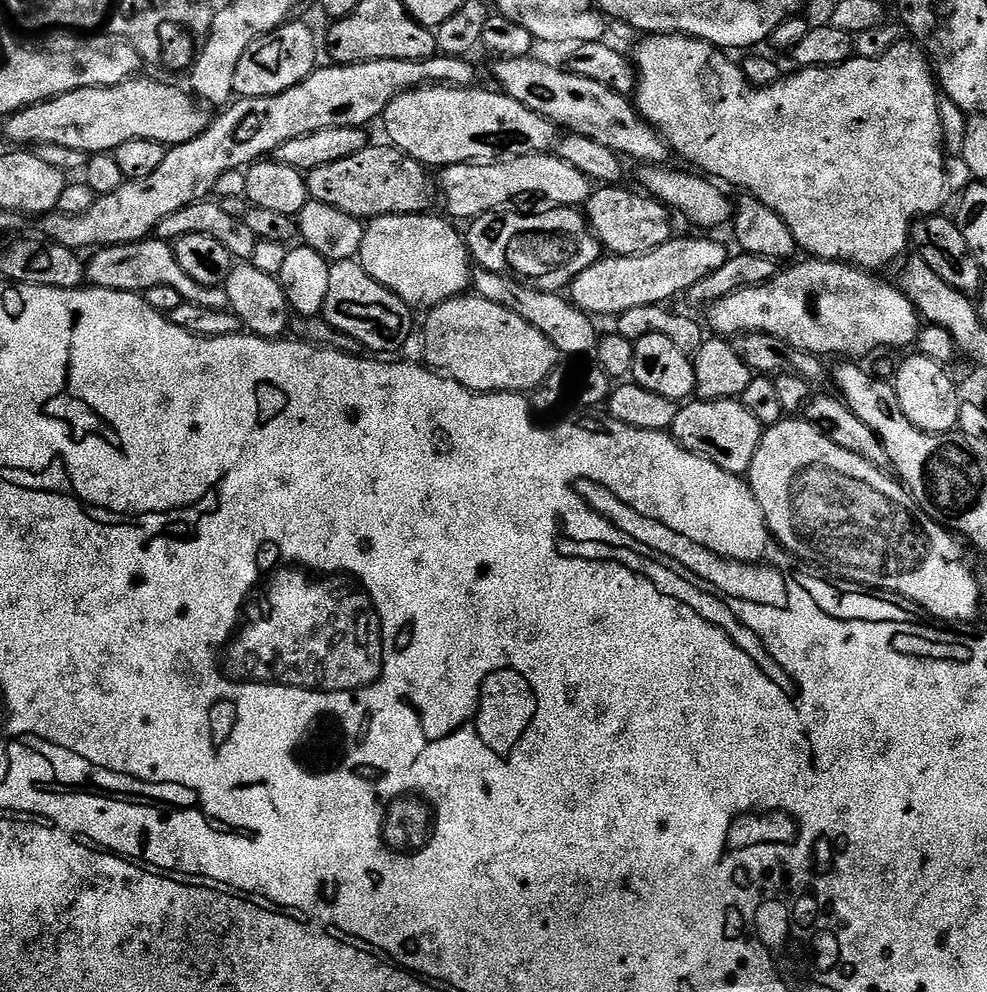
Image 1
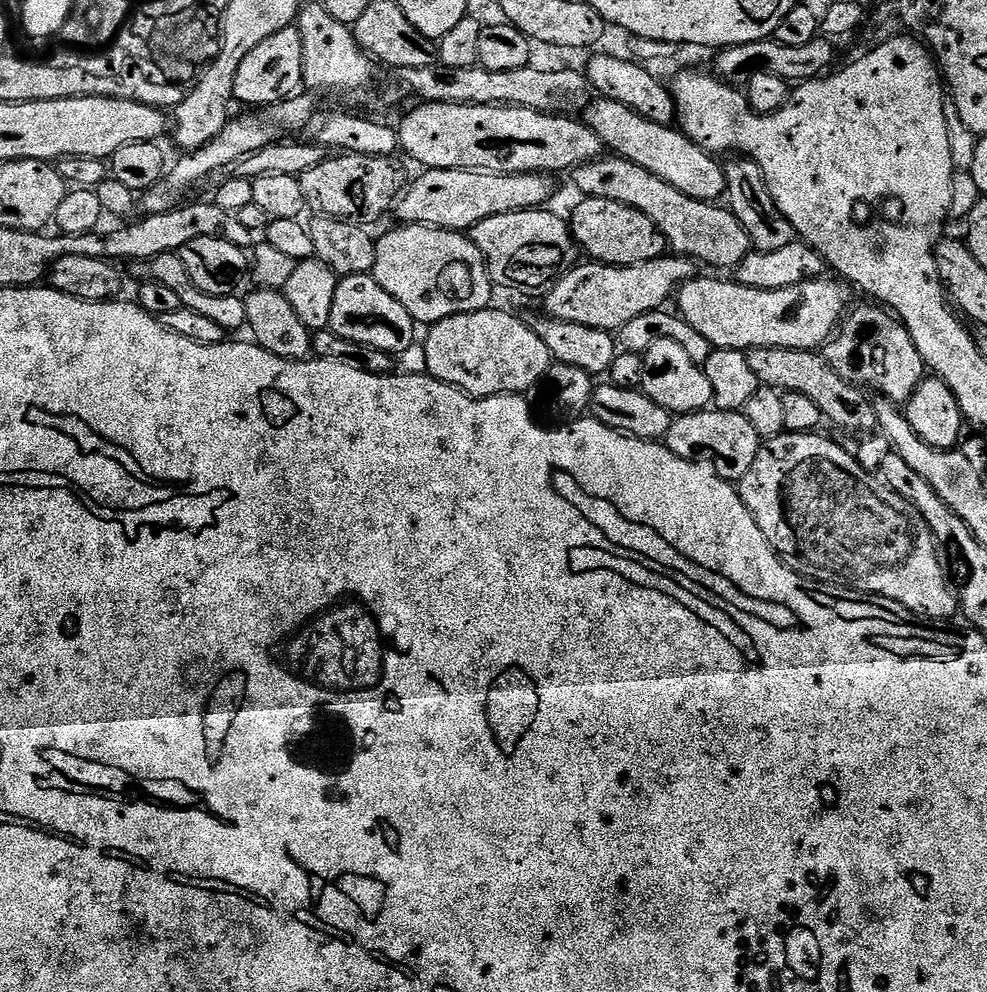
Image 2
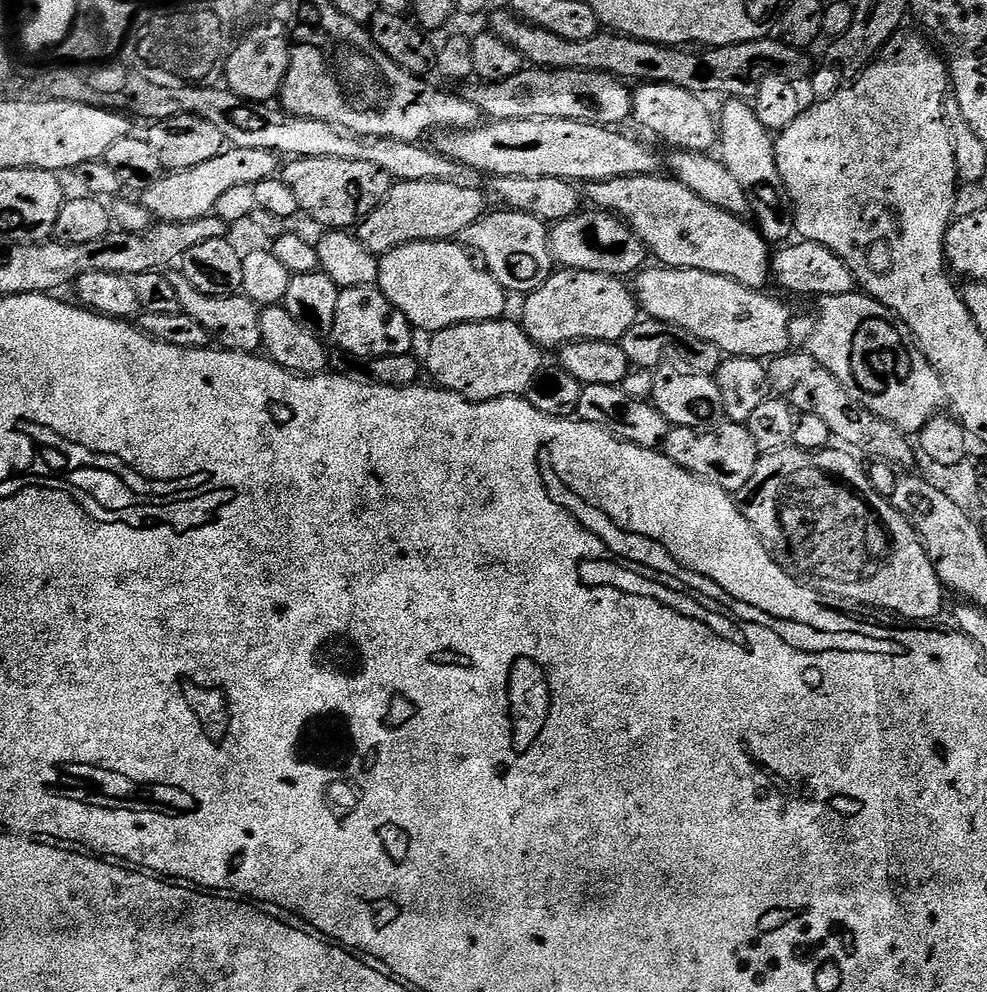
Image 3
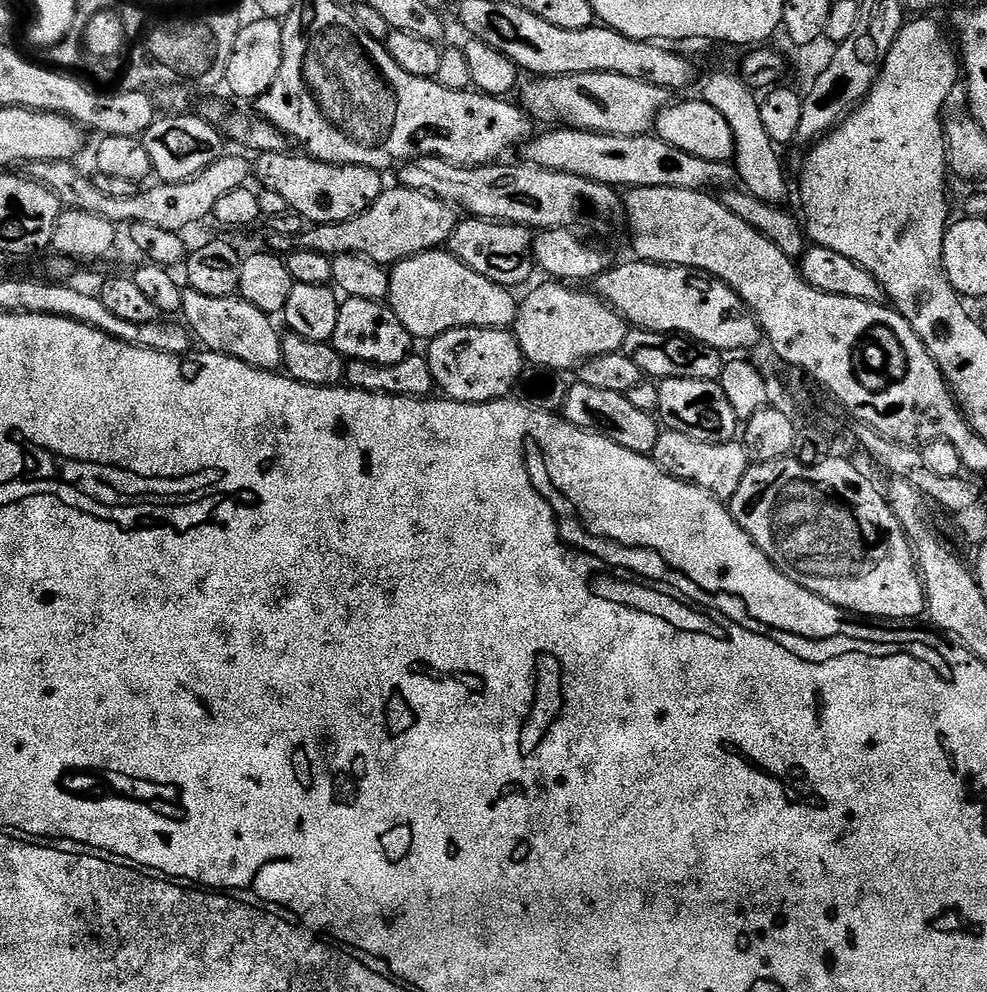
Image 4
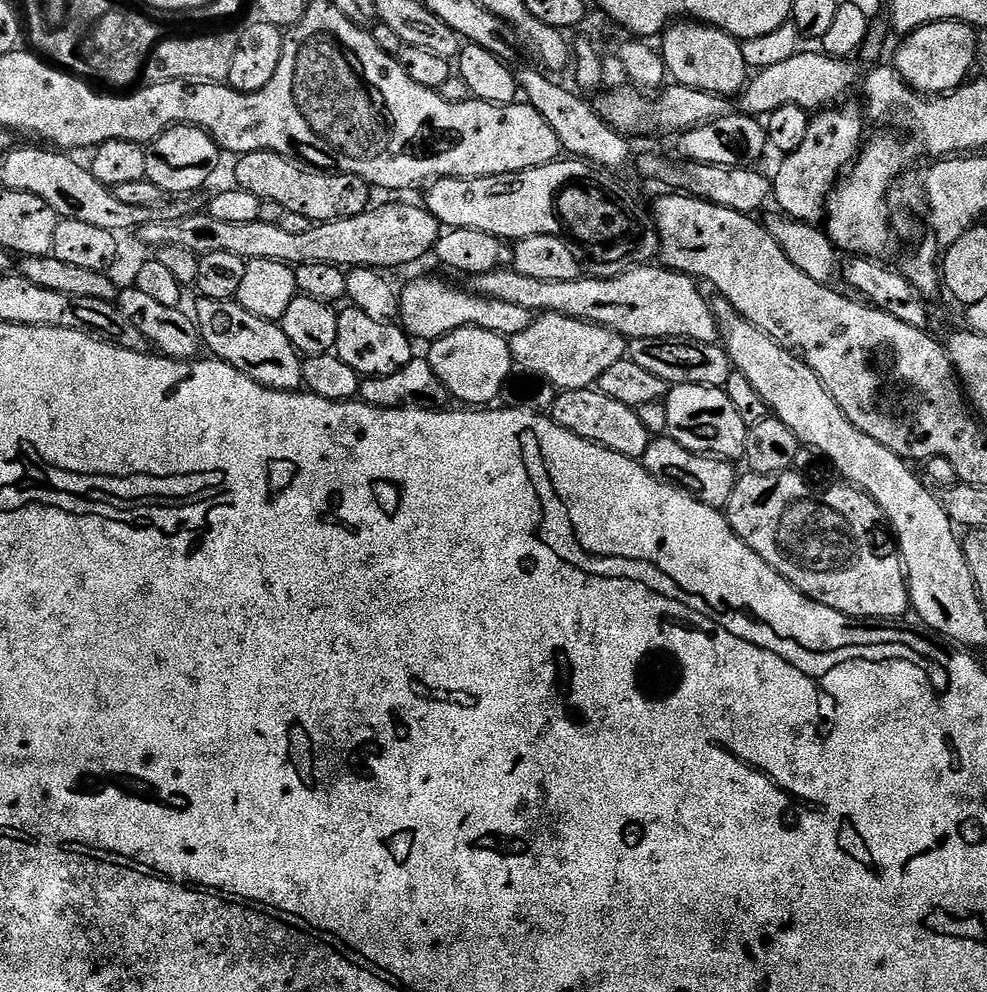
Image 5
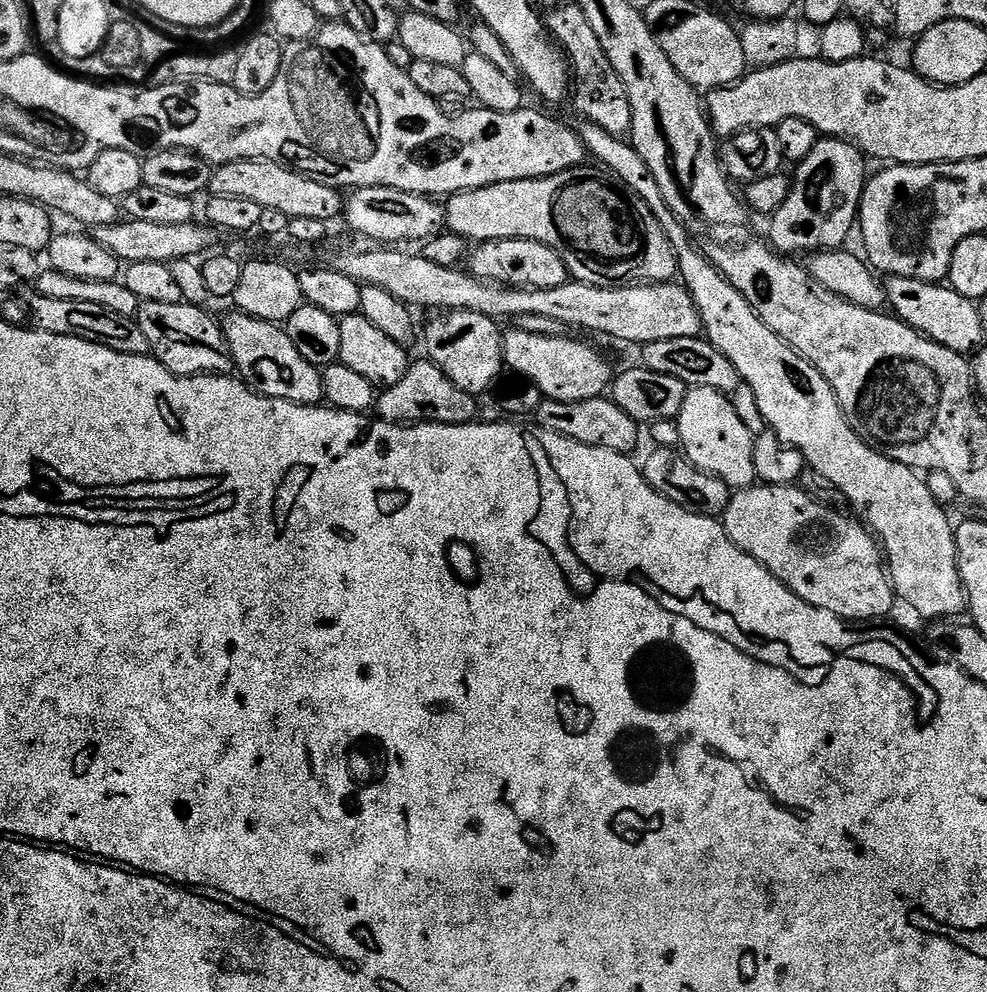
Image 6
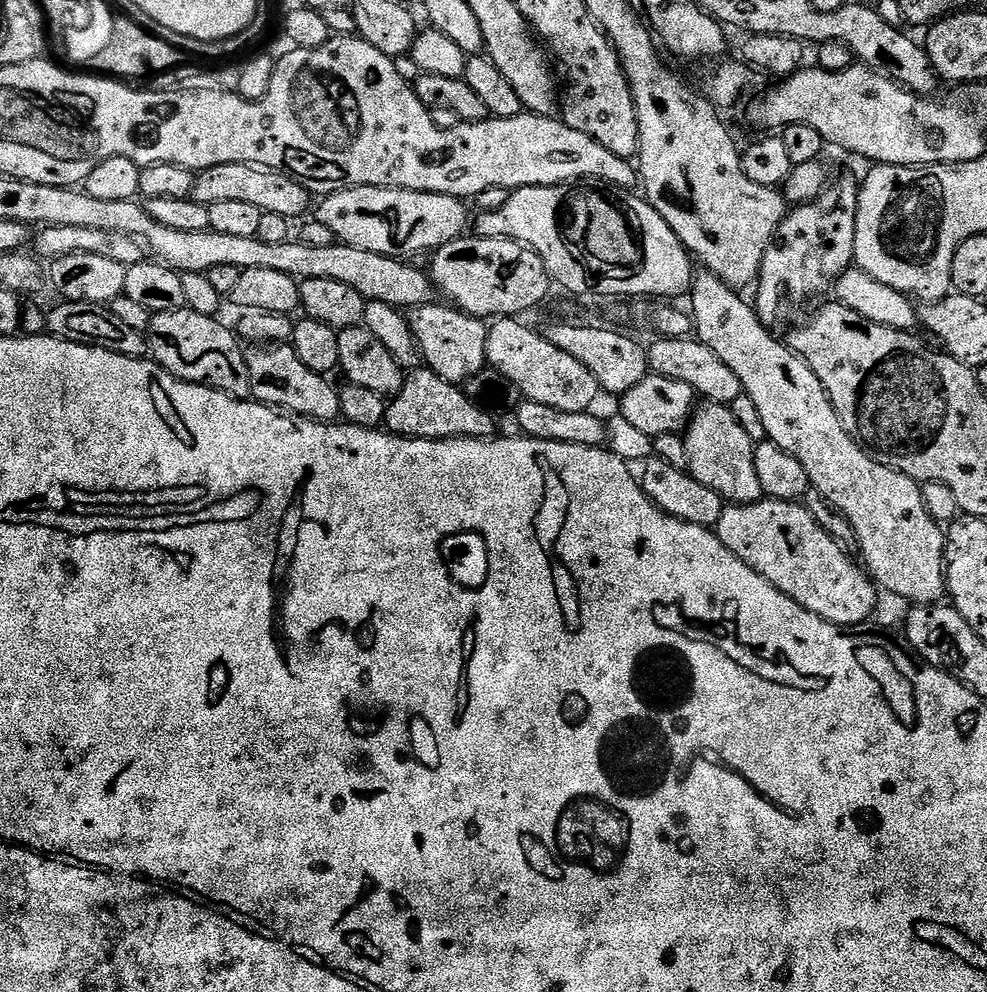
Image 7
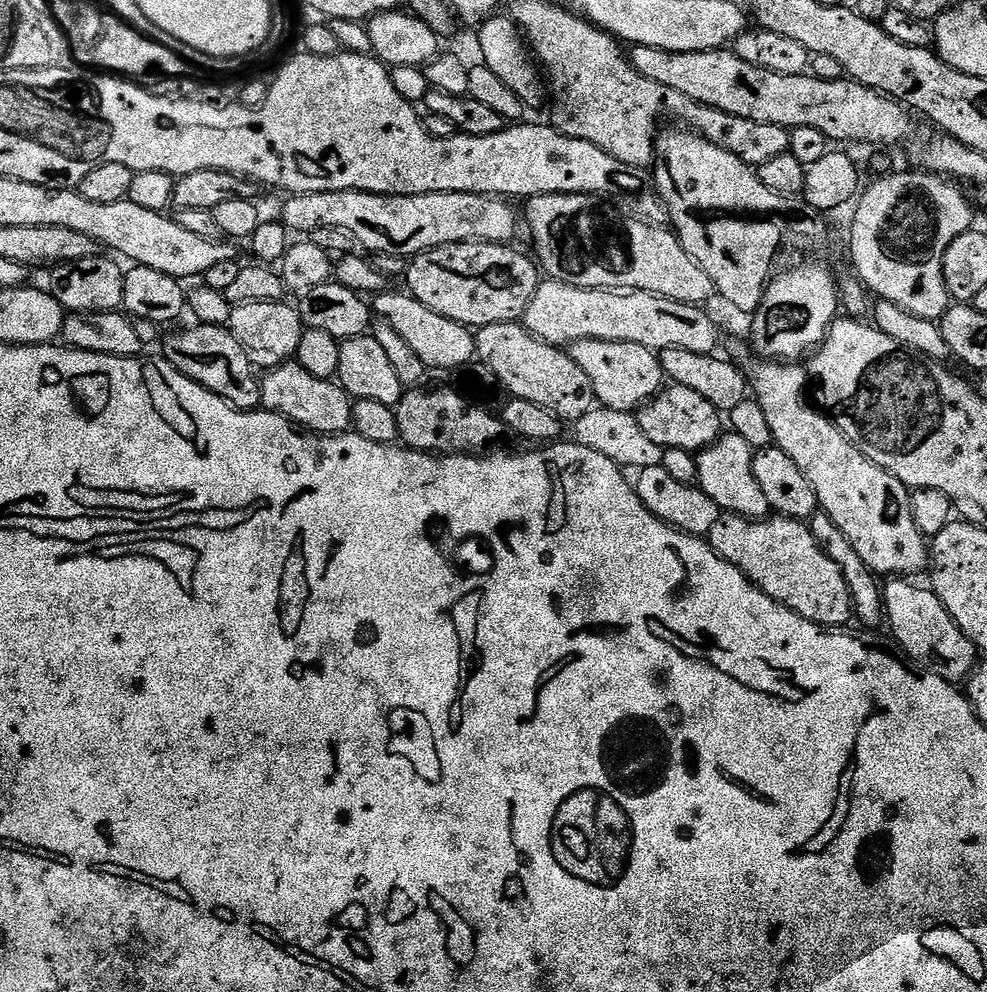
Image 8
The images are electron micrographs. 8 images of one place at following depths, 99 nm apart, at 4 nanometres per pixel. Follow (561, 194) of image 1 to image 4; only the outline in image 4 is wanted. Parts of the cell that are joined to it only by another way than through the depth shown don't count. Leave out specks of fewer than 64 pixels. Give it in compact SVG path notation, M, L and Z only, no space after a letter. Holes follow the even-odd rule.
M403 186L395 187L385 187L384 193L364 213L352 220L337 224L318 224L301 232L298 237L299 247L330 257L357 252L366 258L374 258L374 262L385 266L423 252L443 249L458 223L452 205L445 204L437 196L430 196L426 192Z

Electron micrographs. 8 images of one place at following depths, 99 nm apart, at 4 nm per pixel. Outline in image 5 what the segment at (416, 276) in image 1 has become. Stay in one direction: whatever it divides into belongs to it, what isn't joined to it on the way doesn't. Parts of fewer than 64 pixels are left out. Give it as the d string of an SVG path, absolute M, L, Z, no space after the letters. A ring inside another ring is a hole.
M432 276L418 277L413 284L402 288L399 298L399 323L409 337L417 341L441 340L446 334L459 328L481 328L511 338L522 334L522 330L526 330L526 326L530 326L534 319L534 314L526 310L526 306L513 306L511 302L489 300L487 296L478 296L471 290L463 292L462 289L455 288L444 280L435 280Z

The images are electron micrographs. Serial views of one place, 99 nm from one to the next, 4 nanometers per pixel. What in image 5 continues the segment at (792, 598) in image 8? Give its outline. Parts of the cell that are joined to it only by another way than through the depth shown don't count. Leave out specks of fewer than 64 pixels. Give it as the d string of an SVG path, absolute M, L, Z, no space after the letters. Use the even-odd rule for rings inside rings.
M799 471L778 474L748 472L737 479L726 515L730 526L773 568L789 580L809 600L830 606L847 616L869 619L903 617L910 608L908 581L900 549L884 519L882 510L859 488L847 483L817 486L809 483Z

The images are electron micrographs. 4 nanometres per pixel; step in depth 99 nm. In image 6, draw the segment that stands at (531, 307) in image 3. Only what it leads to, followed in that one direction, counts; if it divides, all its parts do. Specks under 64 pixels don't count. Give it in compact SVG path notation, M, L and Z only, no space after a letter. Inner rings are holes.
M513 327L512 332L505 331L504 363L511 371L522 374L538 386L545 400L558 402L586 402L590 398L604 396L611 389L614 368L596 348L591 348L584 340L571 340L568 334L547 336L530 334L526 330Z

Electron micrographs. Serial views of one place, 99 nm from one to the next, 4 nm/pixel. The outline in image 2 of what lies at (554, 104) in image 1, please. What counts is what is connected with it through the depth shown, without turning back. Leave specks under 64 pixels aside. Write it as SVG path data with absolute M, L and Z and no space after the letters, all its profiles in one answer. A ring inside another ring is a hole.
M603 98L593 99L583 109L582 119L594 134L598 134L609 153L642 166L642 170L650 170L650 174L662 178L662 182L674 186L674 190L709 202L719 201L719 196L721 199L727 193L725 165L719 164L713 153L694 143L679 127L650 122L650 118L642 118L642 114L630 110L630 106Z

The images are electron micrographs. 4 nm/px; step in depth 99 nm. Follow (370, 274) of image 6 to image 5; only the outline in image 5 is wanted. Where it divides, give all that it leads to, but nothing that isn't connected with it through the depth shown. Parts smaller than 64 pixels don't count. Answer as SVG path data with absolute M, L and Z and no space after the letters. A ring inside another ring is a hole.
M501 266L470 280L471 291L489 300L526 306L533 314L557 312L570 318L588 320L612 328L628 340L686 336L690 340L713 343L718 336L718 321L709 297L700 293L701 285L691 276L663 266L629 268L613 280L581 278L570 282L542 282L542 278L519 276L515 268Z

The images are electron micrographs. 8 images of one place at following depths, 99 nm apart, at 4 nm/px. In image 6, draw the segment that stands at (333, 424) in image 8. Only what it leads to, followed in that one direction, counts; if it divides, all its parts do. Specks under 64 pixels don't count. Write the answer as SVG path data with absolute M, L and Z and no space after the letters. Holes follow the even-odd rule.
M232 310L232 313L222 320L222 327L235 371L249 388L262 396L289 400L295 404L316 406L324 400L321 369L306 362L306 358L302 358L302 354L294 350L294 342L290 342L287 331L281 325Z

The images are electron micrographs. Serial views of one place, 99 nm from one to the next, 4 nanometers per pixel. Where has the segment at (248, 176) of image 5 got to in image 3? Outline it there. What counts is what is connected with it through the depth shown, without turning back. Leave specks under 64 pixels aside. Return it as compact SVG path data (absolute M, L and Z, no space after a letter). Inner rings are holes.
M342 158L289 159L283 165L282 179L286 182L286 186L290 186L294 198L298 198L300 212L320 224L325 224L323 227L328 230L348 230L359 225L365 216L370 215L384 201L394 183L391 176L387 176L385 172L378 170L378 166L370 162L350 162Z

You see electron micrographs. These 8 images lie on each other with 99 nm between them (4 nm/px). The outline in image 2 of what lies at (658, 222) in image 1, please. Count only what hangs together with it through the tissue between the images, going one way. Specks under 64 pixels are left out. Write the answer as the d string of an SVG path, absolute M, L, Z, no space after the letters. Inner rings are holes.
M593 196L579 202L581 204L570 215L570 227L577 249L583 255L585 252L589 261L614 266L634 266L638 262L650 262L665 255L664 235L646 214L642 214L642 210L634 210L622 202L610 202L606 198Z

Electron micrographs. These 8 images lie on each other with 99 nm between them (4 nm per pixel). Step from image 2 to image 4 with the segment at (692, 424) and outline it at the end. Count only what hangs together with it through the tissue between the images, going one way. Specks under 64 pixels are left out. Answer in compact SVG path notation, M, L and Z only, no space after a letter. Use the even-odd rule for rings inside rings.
M678 430L661 431L651 458L666 474L676 480L698 486L706 490L721 502L731 501L732 496L742 486L742 478L746 478L750 461L743 443L731 440L725 444L698 442L698 438L690 438L690 434L678 434Z

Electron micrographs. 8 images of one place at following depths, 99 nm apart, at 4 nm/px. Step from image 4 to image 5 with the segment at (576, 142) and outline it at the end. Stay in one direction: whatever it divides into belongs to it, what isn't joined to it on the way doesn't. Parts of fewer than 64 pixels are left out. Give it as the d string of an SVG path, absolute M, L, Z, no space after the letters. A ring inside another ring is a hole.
M644 156L640 161L635 161L636 168L648 180L657 180L660 184L665 184L665 189L675 190L680 194L689 196L697 196L699 200L709 200L712 204L718 206L726 206L730 210L738 210L745 214L756 214L756 211L763 206L764 203L769 203L772 194L772 181L766 175L756 172L755 167L739 168L738 166L722 166L721 164L697 164L695 160L687 158L679 158L680 160L667 160L664 156Z

